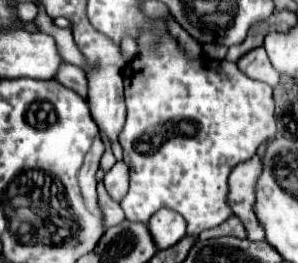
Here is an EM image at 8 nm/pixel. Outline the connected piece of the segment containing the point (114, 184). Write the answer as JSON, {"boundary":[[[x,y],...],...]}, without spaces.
{"boundary":[[[122,160],[116,162],[106,174],[104,174],[104,184],[108,194],[120,202],[124,198],[124,194],[128,192],[128,182],[130,182],[130,168],[128,164],[124,164]]]}

